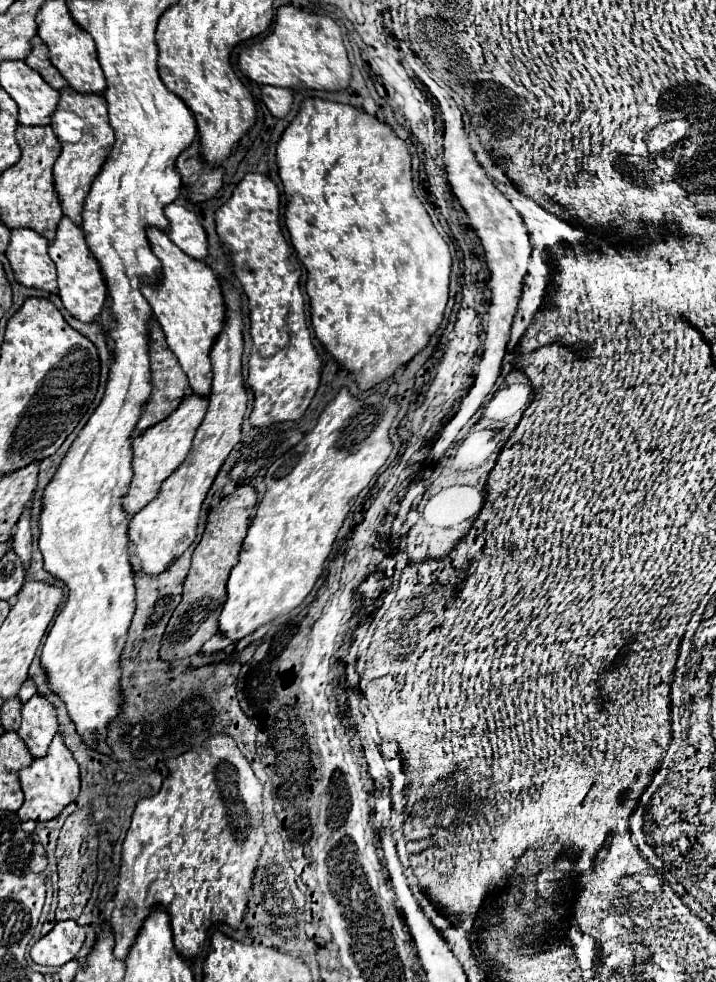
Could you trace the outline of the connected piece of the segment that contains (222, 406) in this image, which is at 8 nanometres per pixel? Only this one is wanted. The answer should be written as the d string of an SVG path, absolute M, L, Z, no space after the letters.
M220 280L222 296L226 306L226 320L222 332L216 336L214 346L210 350L212 360L212 390L210 390L210 406L196 430L192 448L186 460L172 472L158 490L158 496L146 504L138 514L130 518L130 542L134 544L134 554L138 558L138 566L146 574L164 572L194 540L196 524L200 516L200 506L210 490L220 466L224 464L230 450L240 440L240 426L246 412L246 390L242 380L242 352L244 352L244 318L242 318L242 300L238 290L228 280Z

